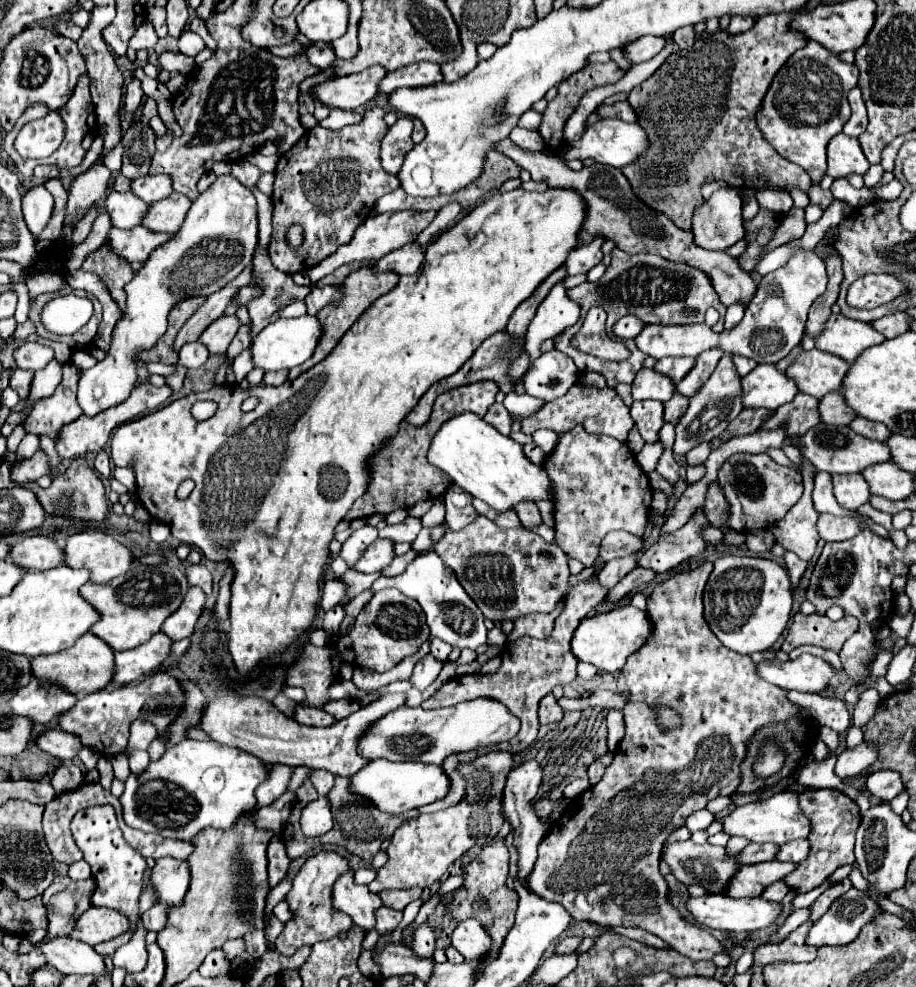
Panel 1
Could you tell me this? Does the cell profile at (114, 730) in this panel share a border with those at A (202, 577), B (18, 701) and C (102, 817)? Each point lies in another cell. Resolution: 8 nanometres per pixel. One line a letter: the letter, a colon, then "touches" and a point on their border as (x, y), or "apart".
A: apart
B: touches (69, 709)
C: apart

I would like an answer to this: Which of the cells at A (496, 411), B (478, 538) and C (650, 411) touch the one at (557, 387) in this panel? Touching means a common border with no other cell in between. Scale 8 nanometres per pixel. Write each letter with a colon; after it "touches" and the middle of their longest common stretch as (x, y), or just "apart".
A: apart
B: apart
C: apart

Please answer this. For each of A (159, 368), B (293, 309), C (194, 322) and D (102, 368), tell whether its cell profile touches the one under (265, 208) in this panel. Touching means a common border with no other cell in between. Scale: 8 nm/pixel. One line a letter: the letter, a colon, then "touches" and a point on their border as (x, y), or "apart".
A: apart
B: apart
C: apart
D: touches (257, 215)

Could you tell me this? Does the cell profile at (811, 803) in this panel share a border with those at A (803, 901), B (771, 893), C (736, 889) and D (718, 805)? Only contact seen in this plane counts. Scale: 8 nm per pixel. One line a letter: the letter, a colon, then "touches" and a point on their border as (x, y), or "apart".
A: touches (812, 889)
B: touches (786, 885)
C: touches (788, 873)
D: apart

